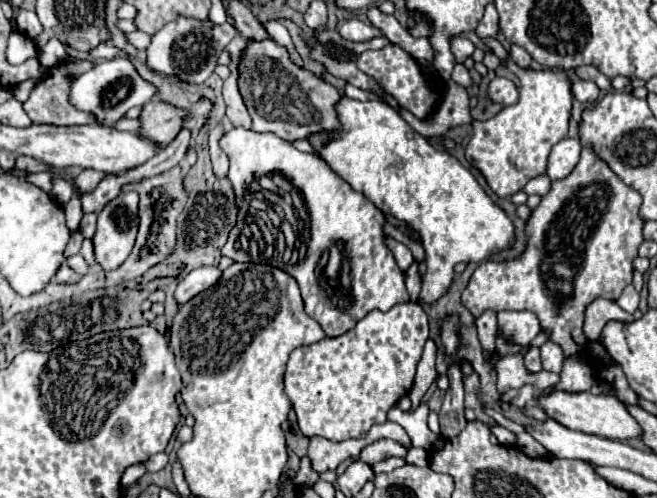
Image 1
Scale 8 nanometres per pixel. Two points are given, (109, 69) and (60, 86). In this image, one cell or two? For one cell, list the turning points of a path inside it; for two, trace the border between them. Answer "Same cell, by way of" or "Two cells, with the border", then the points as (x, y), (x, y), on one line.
Two cells, with the border (96, 61), (92, 70), (72, 80), (70, 102), (78, 110), (91, 111), (92, 114), (95, 114), (96, 118), (100, 120), (99, 124)

